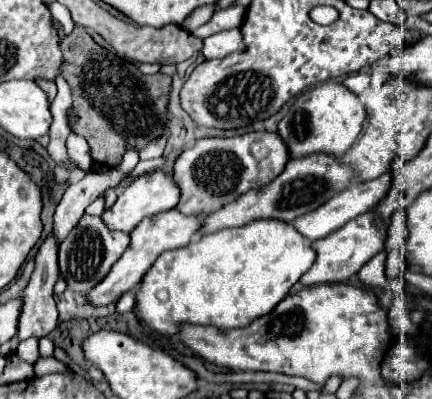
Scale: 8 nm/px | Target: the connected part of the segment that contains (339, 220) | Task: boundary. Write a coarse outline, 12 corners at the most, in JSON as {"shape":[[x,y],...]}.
{"shape":[[392,173],[354,183],[294,221],[310,241],[372,211]]}

